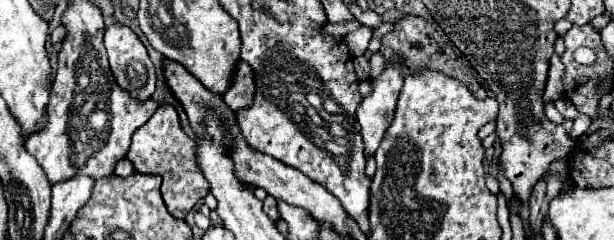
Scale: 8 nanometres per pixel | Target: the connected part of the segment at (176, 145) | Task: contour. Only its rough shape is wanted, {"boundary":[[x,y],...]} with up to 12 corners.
{"boundary":[[172,104],[136,130],[126,158],[162,176],[168,212],[184,220],[210,192]]}

